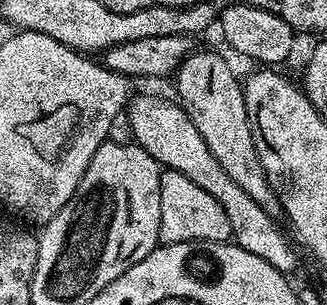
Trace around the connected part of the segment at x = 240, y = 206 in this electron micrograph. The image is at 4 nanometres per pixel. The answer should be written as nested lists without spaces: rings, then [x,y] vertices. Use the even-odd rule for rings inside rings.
[[[137,95],[127,105],[128,115],[129,129],[133,132],[132,140],[140,145],[143,151],[147,151],[147,155],[154,157],[157,164],[165,169],[185,173],[187,179],[199,183],[199,187],[203,187],[203,191],[207,191],[207,195],[211,195],[211,199],[215,199],[215,203],[219,203],[223,211],[227,211],[227,219],[233,232],[232,240],[239,247],[243,247],[243,251],[259,255],[263,263],[271,263],[271,267],[275,267],[280,273],[292,274],[292,269],[297,265],[297,253],[293,250],[294,242],[290,234],[281,230],[282,222],[278,218],[267,215],[266,211],[223,171],[219,161],[208,150],[203,135],[195,129],[195,124],[176,100],[160,101],[157,97]]]

